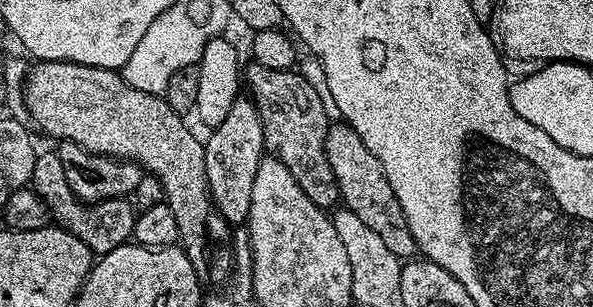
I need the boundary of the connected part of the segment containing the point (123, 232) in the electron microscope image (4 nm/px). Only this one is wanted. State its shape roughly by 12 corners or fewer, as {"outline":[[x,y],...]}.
{"outline":[[55,152],[37,153],[30,186],[51,221],[103,256],[132,238],[128,198],[80,201]]}

